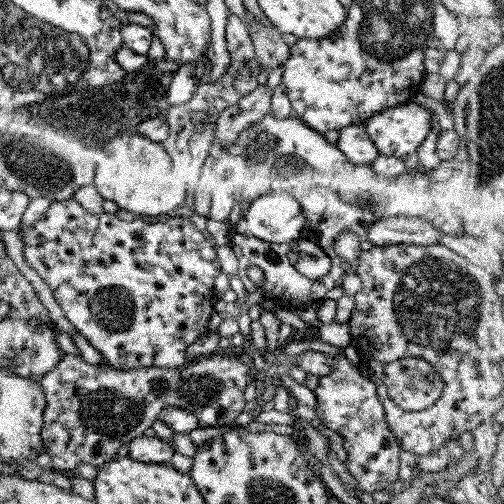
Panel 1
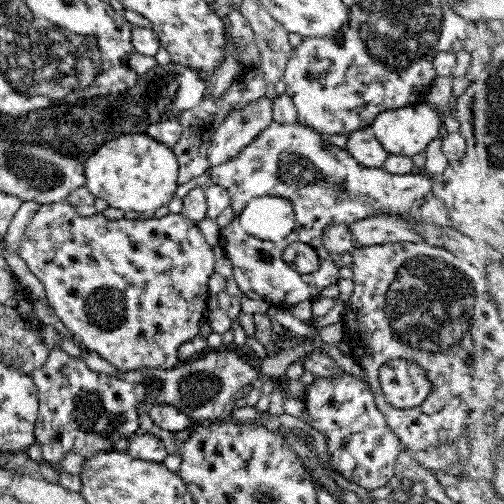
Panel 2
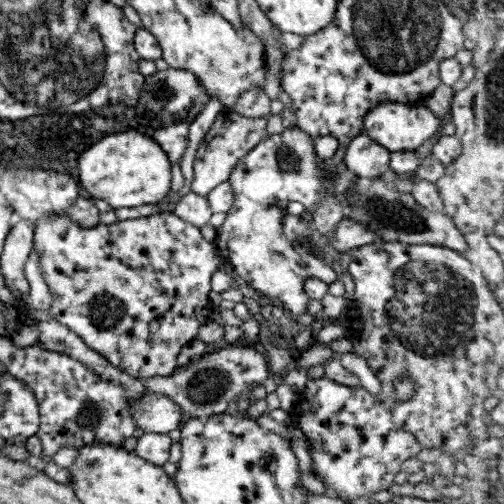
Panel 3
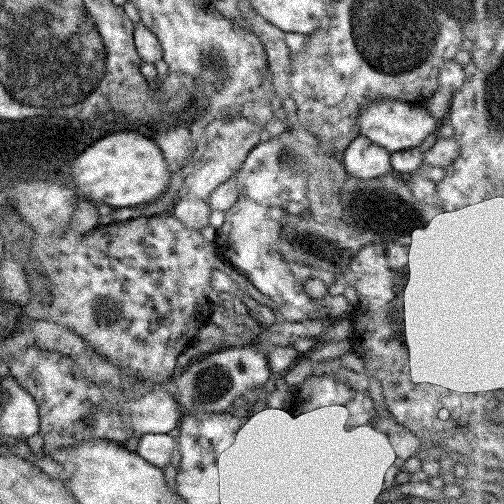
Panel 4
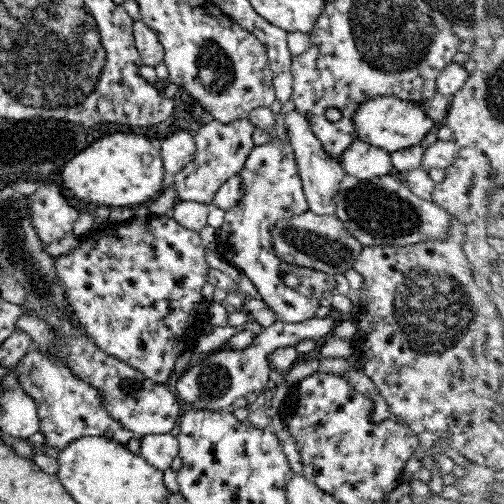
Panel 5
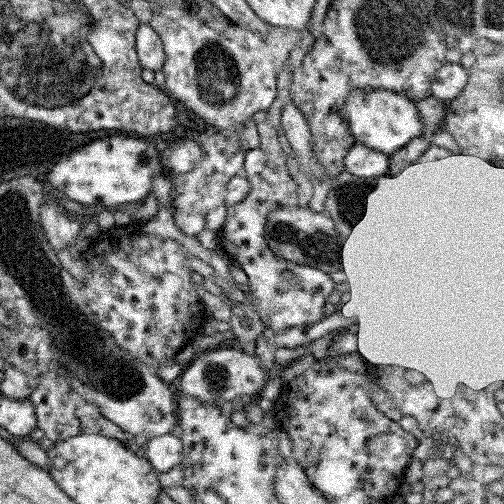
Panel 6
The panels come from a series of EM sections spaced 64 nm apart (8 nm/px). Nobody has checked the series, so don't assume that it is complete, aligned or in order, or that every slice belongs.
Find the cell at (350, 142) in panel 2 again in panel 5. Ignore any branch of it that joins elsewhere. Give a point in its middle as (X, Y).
(362, 160)

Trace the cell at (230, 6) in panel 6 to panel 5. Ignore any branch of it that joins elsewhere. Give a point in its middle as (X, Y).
(231, 1)

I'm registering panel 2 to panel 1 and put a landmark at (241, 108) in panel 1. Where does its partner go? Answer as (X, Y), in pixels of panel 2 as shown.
(248, 109)

